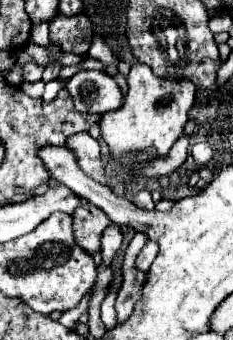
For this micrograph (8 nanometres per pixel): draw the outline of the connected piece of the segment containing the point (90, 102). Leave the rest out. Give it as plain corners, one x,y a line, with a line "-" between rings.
79,70
67,82
67,90
79,112
105,114
109,110
119,110
123,104
121,88
103,70

